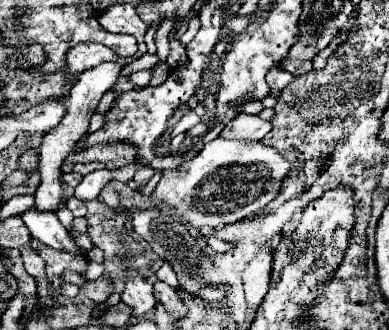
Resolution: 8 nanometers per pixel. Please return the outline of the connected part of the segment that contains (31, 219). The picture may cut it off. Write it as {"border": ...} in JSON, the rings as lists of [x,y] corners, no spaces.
{"border":[[[33,207],[27,209],[23,213],[23,223],[29,227],[33,239],[41,241],[41,243],[47,243],[47,247],[53,247],[53,249],[59,249],[59,251],[73,251],[73,253],[83,253],[85,259],[89,259],[87,251],[83,251],[75,239],[69,235],[69,231],[59,223],[57,215],[43,215],[43,213],[37,213]]]}

